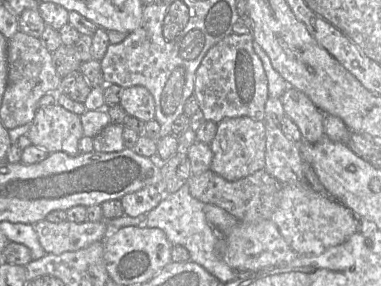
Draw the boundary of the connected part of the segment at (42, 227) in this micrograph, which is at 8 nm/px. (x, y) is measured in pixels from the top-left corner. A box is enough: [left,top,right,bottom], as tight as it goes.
[31,220,110,255]

